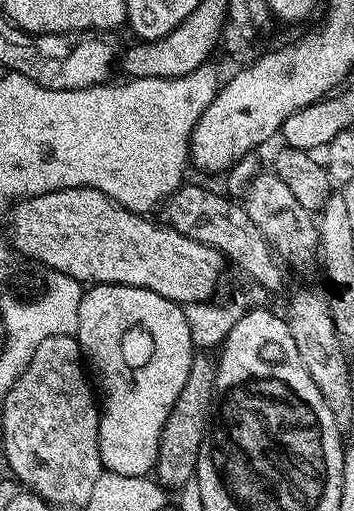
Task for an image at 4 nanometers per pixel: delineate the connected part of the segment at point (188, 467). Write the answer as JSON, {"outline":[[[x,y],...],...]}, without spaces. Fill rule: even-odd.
{"outline":[[[195,353],[192,365],[188,365],[188,378],[184,381],[184,389],[180,389],[180,397],[176,397],[176,405],[172,405],[172,413],[168,413],[168,421],[164,421],[158,456],[154,462],[152,475],[158,486],[163,489],[181,489],[188,480],[195,478],[200,445],[210,425],[217,372],[218,360],[210,353]]]}

